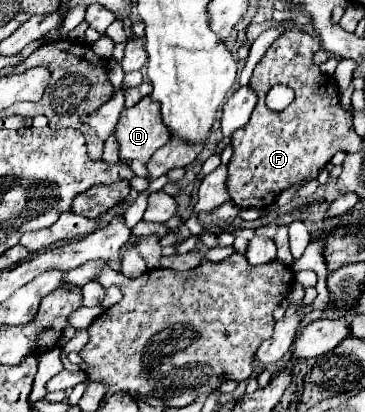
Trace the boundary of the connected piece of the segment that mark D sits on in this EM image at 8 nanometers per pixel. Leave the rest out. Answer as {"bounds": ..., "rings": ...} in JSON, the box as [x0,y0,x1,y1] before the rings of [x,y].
{"bounds":[114,96,170,164],"rings":[[[150,96],[132,108],[124,108],[114,136],[118,140],[120,160],[140,160],[144,164],[170,140],[170,132],[160,118],[158,102]]]}

